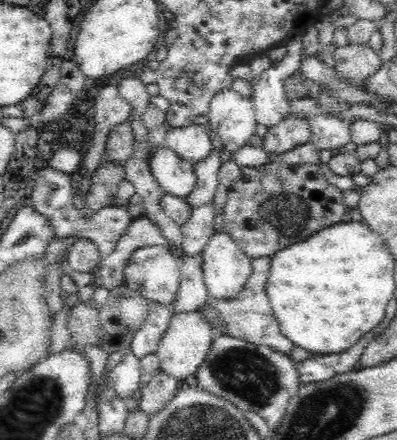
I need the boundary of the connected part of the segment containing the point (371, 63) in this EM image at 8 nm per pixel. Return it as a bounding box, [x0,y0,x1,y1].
[335,43,380,82]

